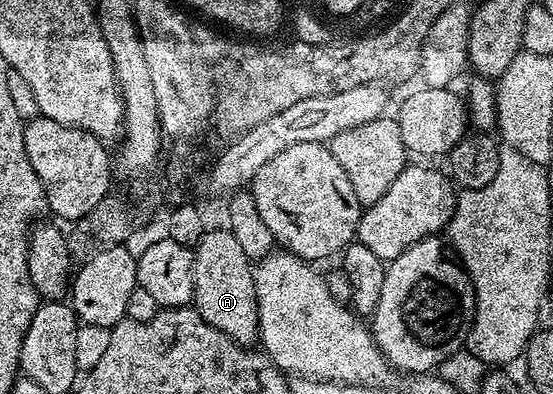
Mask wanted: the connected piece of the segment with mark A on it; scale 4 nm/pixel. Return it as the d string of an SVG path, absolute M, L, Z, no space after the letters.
M220 226L204 231L198 244L194 245L193 286L195 298L193 307L221 334L238 344L251 346L259 339L259 315L255 298L255 273L253 261L237 243L237 238L226 227Z

